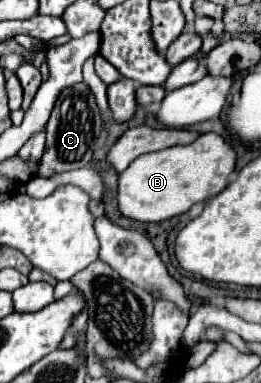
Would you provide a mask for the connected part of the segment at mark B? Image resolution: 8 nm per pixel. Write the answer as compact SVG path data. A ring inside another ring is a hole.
M217 133L199 135L193 143L183 147L169 147L165 151L137 157L117 179L117 209L123 217L155 223L181 215L191 205L207 201L221 193L227 177L235 169L235 151Z

